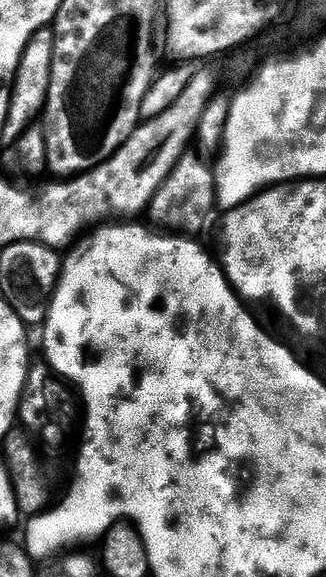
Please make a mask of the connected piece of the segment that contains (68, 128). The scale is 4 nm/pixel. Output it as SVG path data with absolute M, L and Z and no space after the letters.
M108 29L104 35L90 37L80 57L72 57L78 73L74 73L70 83L51 83L48 87L46 116L52 123L46 129L62 138L60 149L55 148L48 157L49 166L60 174L57 176L75 177L93 171L135 133L142 122L142 101L146 101L146 93L158 74L156 55L158 45L148 45L148 29Z

